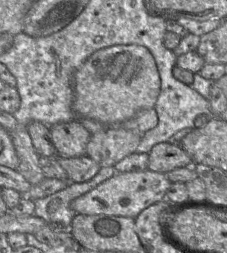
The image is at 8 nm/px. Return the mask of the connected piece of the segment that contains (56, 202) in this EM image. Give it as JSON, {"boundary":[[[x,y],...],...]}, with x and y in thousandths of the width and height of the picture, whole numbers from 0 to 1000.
{"boundary":[[[454,656],[392,715],[357,723],[300,715],[282,747],[154,791],[150,850],[185,862],[225,893],[264,893],[278,905],[304,905],[313,874],[335,846],[308,814],[317,791],[489,704],[511,684],[515,672],[502,656]]]}

